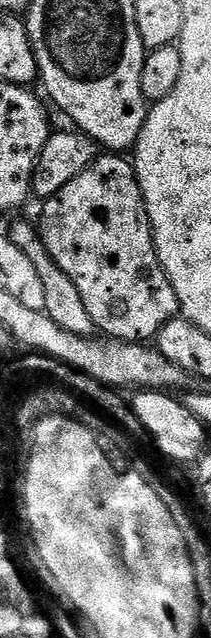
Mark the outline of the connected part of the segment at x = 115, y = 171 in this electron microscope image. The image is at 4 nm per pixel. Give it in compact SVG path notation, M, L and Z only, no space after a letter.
M98 155L96 162L91 167L83 170L83 174L79 174L79 178L71 178L71 182L67 182L67 186L63 186L63 190L59 190L59 194L44 201L42 208L45 209L41 212L41 224L39 223L41 241L47 246L47 254L51 254L51 258L57 263L59 270L63 270L63 274L67 274L67 278L71 278L71 282L75 282L75 286L79 290L79 298L83 298L83 306L87 306L87 314L91 314L94 329L98 333L126 342L149 342L156 337L157 331L168 320L172 320L178 315L177 295L159 262L157 251L153 245L153 228L149 224L149 216L145 213L145 199L137 181L137 172L124 155Z

